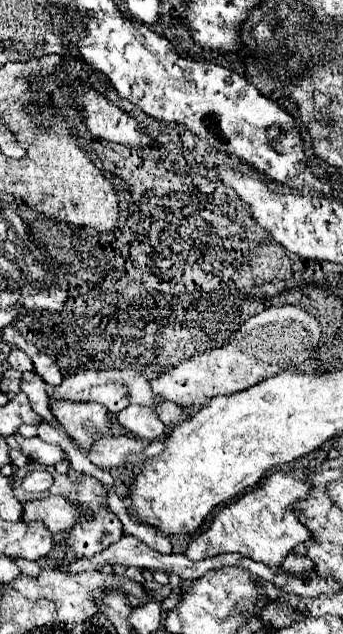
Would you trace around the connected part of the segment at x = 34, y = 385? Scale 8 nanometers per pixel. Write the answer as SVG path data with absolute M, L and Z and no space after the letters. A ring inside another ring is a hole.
M26 373L26 375L22 375L22 391L28 395L28 401L30 401L32 409L44 421L52 423L54 421L54 415L48 409L48 385L42 383L42 379L38 379L38 375Z

